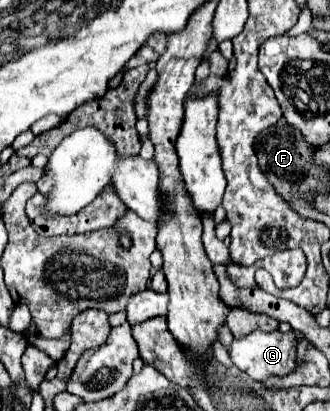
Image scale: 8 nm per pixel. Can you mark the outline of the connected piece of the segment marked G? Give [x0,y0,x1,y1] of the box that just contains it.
[228,330,304,380]

